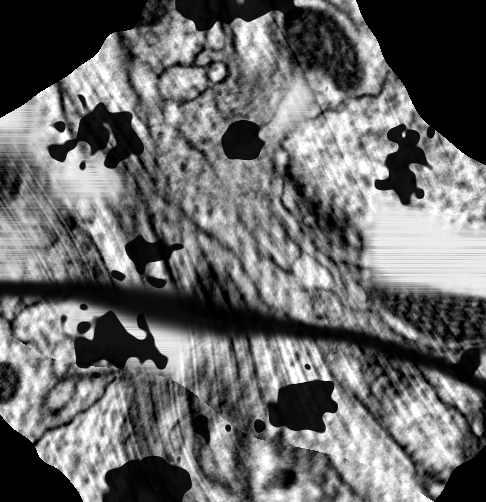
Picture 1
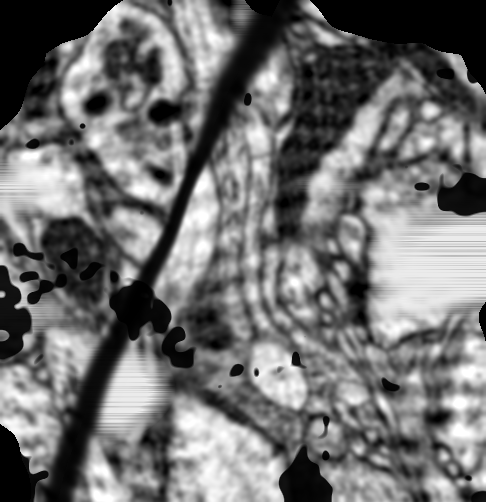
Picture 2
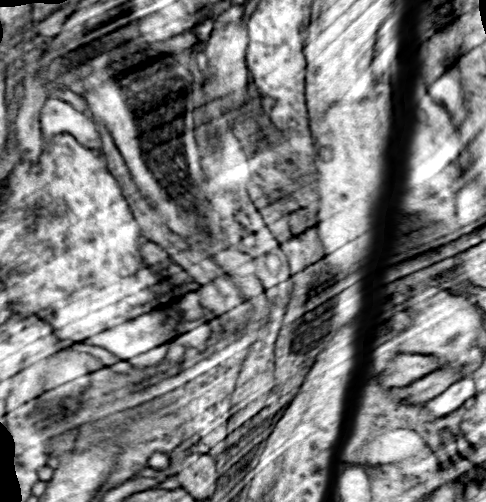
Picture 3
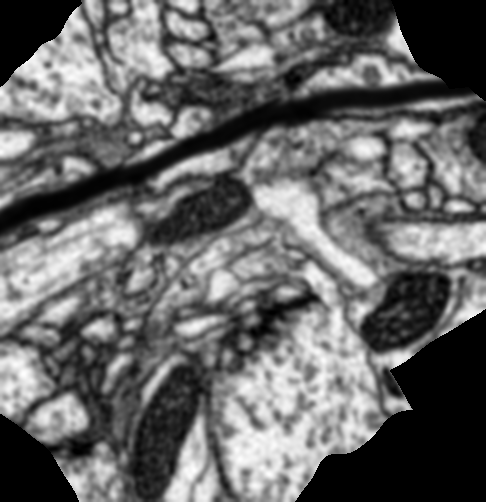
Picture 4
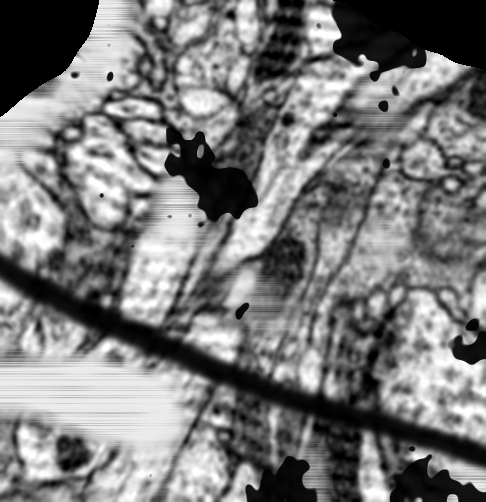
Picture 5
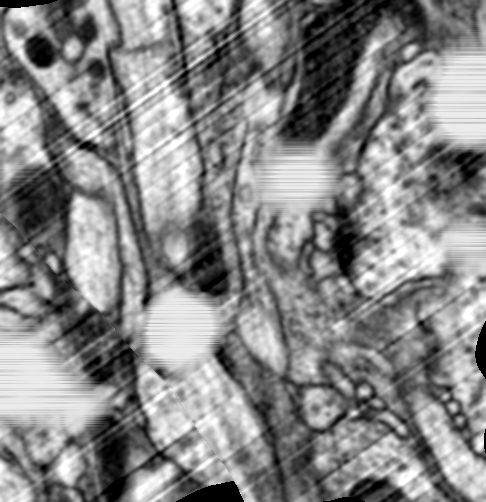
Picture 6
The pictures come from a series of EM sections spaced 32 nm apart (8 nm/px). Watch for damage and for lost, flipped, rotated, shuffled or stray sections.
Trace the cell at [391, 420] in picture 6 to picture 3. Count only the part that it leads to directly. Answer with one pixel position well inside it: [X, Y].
[113, 499]

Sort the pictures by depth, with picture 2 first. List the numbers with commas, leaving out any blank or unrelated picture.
2, 6, 3, 5, 1, 4

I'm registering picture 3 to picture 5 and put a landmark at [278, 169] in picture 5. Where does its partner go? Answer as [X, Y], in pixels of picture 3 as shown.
[317, 417]

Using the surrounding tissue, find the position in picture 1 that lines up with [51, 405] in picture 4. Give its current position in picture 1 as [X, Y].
[443, 388]

